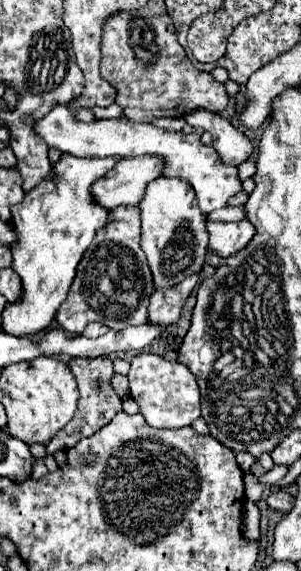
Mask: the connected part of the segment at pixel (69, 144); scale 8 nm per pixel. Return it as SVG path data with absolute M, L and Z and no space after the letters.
M54 107L36 127L38 135L52 147L62 153L70 153L76 157L142 157L156 155L162 159L162 177L178 177L186 181L194 193L200 211L214 211L226 207L228 199L242 191L242 183L238 179L236 167L226 167L212 145L204 145L200 141L200 133L184 133L184 131L166 131L154 125L134 125L124 123L120 119L96 119L90 123L78 121L70 115L68 107Z

